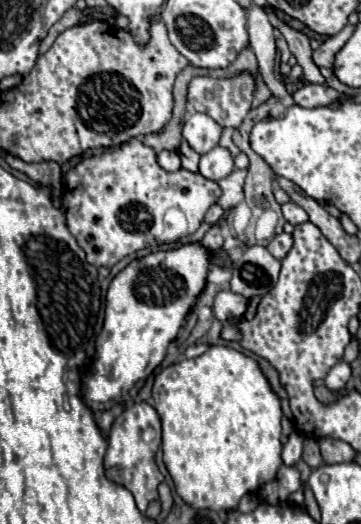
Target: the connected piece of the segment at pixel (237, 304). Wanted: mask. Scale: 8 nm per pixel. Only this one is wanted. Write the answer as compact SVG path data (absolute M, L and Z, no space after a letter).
M218 292L214 298L214 312L220 322L226 322L228 318L240 318L246 312L248 300L234 292Z

